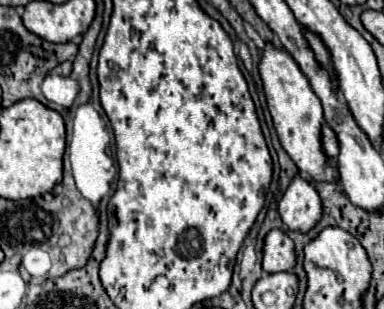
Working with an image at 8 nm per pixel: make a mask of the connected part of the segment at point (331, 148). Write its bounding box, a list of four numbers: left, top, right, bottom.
[322,124,338,162]

